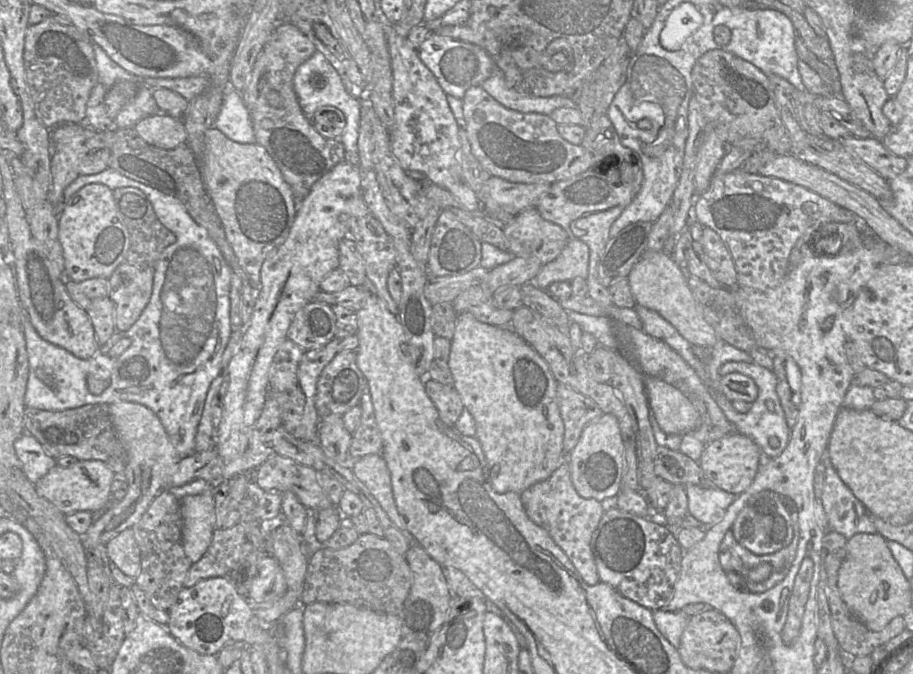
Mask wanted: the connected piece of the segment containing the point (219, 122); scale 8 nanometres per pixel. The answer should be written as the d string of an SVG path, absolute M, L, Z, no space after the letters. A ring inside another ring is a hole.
M232 87L224 96L213 126L234 142L255 143L255 131L250 112L240 92Z

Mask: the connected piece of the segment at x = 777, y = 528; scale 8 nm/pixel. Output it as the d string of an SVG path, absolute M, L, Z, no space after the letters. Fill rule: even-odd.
M763 490L752 496L737 515L731 526L738 543L757 555L775 553L788 547L797 537L797 517L786 505L786 497L781 494Z

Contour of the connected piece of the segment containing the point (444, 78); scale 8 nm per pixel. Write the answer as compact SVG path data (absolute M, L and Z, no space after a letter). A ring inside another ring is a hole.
M430 32L417 50L419 58L436 77L447 96L462 99L466 91L481 84L497 70L494 59L483 48Z

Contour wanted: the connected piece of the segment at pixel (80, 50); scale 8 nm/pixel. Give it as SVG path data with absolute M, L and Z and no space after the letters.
M53 14L38 24L28 26L23 59L38 121L49 129L66 122L85 125L87 101L99 83L93 43L67 18Z

